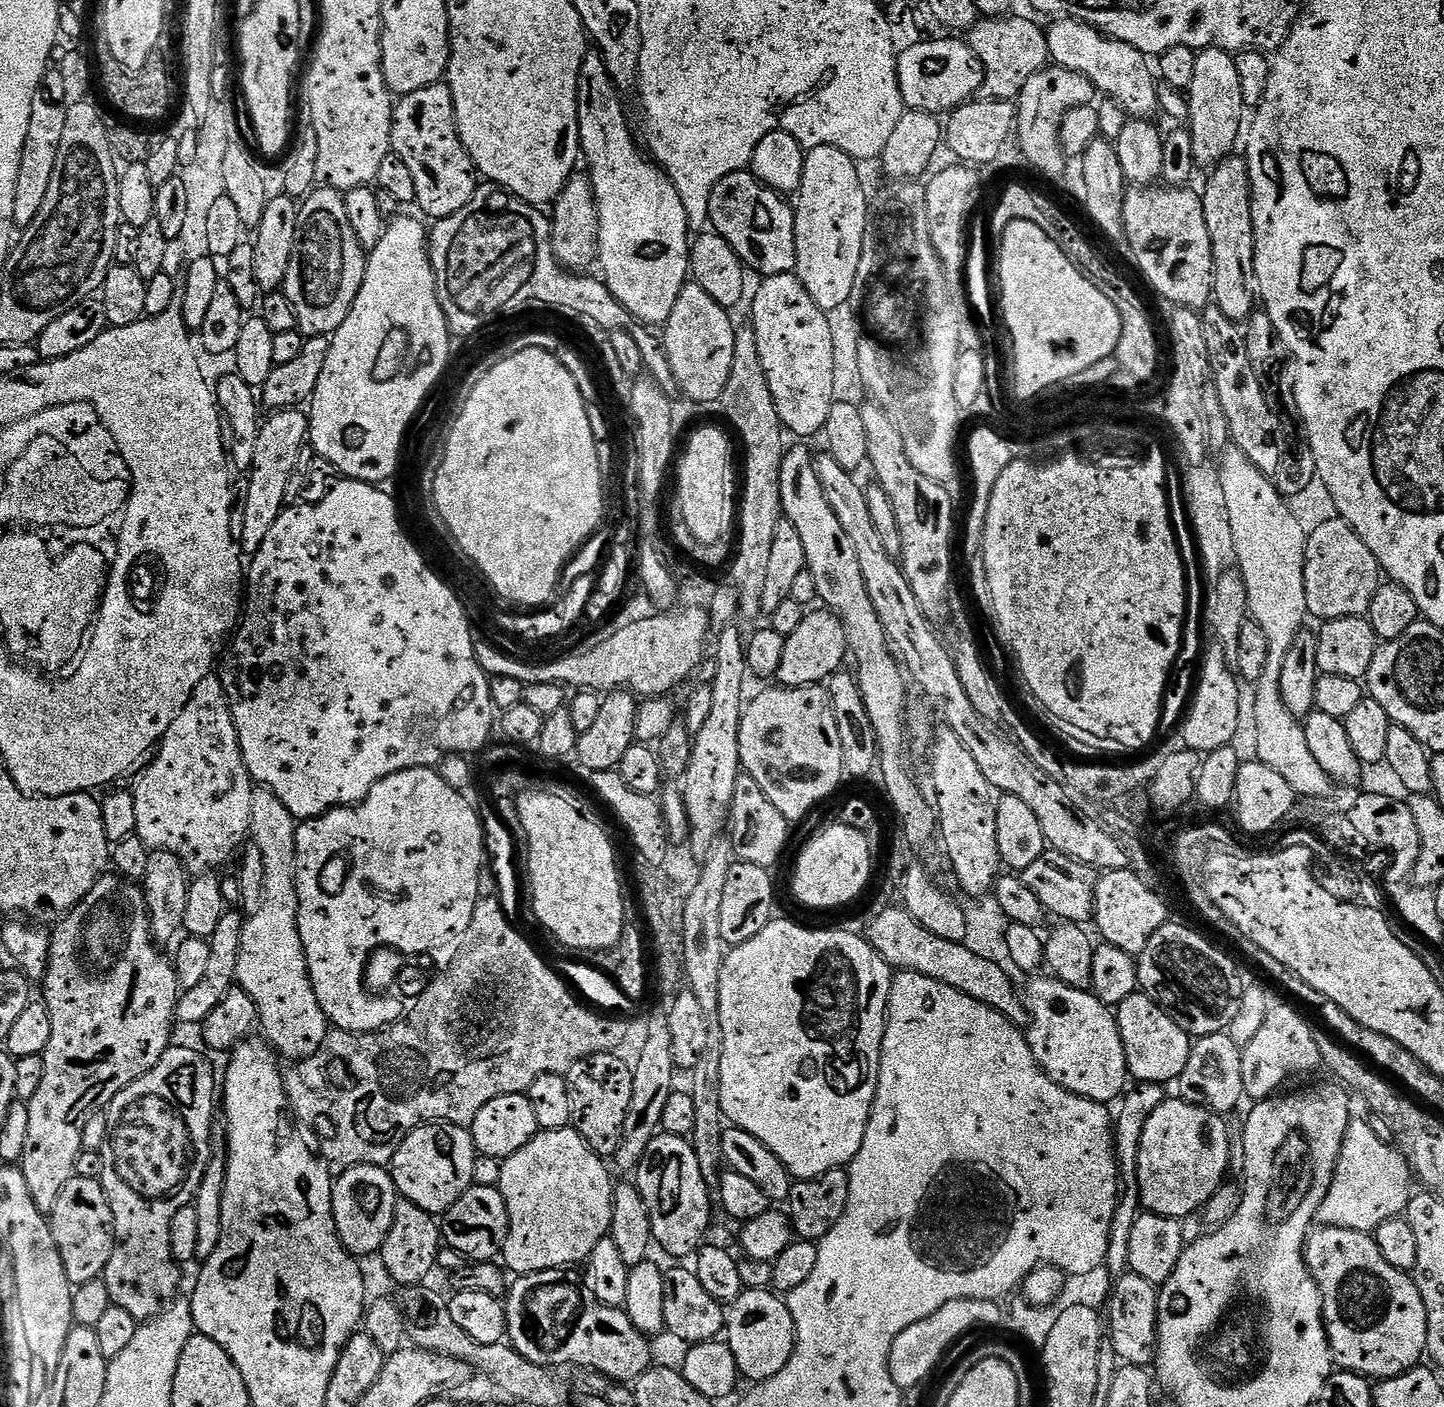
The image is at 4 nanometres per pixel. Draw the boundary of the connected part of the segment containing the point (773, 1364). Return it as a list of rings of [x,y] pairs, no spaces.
[[[750,1288],[741,1294],[726,1312],[726,1347],[738,1362],[741,1377],[748,1382],[774,1378],[790,1362],[796,1348],[796,1327],[787,1303],[775,1291]]]

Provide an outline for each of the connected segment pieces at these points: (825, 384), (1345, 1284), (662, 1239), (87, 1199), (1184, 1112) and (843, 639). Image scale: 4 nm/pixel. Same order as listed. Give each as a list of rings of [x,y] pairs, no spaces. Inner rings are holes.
[[[794,274],[787,276],[765,276],[759,281],[760,289],[752,300],[752,320],[750,327],[756,331],[758,354],[762,358],[762,370],[774,398],[780,423],[789,433],[809,438],[815,431],[826,426],[826,418],[837,399],[836,379],[838,373],[834,366],[834,338],[830,334],[828,314],[823,312],[806,294],[802,282]]]
[[[1317,1227],[1304,1246],[1304,1261],[1322,1294],[1324,1325],[1337,1369],[1357,1372],[1365,1378],[1376,1376],[1380,1380],[1389,1380],[1417,1367],[1425,1359],[1426,1306],[1422,1306],[1418,1286],[1414,1286],[1409,1273],[1394,1270],[1394,1266],[1382,1258],[1382,1250],[1378,1250],[1375,1239],[1369,1233]]]
[[[658,1134],[650,1142],[650,1146],[646,1146],[646,1154],[640,1160],[640,1164],[636,1167],[634,1173],[634,1183],[636,1189],[642,1194],[642,1198],[646,1202],[646,1210],[650,1210],[650,1226],[652,1227],[652,1239],[664,1252],[669,1252],[672,1256],[688,1256],[691,1257],[693,1254],[700,1251],[702,1245],[705,1243],[706,1237],[704,1235],[708,1232],[708,1227],[712,1224],[712,1202],[714,1206],[714,1200],[710,1195],[710,1189],[708,1183],[702,1178],[702,1166],[698,1166],[698,1158],[696,1157],[696,1151],[693,1150],[691,1143],[685,1137],[682,1136],[670,1136],[667,1134]]]
[[[75,1175],[70,1182],[66,1182],[66,1186],[62,1186],[62,1194],[58,1194],[54,1210],[50,1213],[50,1223],[58,1254],[62,1254],[62,1266],[66,1266],[66,1278],[70,1283],[75,1286],[101,1279],[116,1245],[116,1235],[110,1202],[99,1179],[91,1180]]]
[[[1165,1098],[1162,1106],[1150,1114],[1146,1130],[1142,1130],[1142,1146],[1138,1150],[1138,1186],[1143,1211],[1153,1212],[1171,1220],[1183,1221],[1199,1213],[1214,1193],[1225,1183],[1228,1163],[1232,1160],[1232,1140],[1223,1115],[1209,1108],[1199,1108],[1179,1098]]]
[[[831,610],[809,611],[802,626],[794,630],[784,641],[782,666],[778,666],[775,679],[785,688],[811,688],[823,685],[845,667],[844,659],[849,659],[848,634],[844,623]]]

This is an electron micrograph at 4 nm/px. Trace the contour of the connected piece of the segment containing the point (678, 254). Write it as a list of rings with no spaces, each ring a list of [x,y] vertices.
[[[588,51],[578,78],[578,118],[580,151],[586,157],[586,164],[588,160],[586,176],[592,181],[598,206],[598,268],[604,271],[602,279],[614,298],[630,310],[634,319],[649,326],[663,326],[670,314],[674,314],[674,306],[690,280],[690,229],[686,206],[682,206],[682,198],[678,198],[678,190],[674,190],[668,175],[645,153],[645,157],[640,153],[620,96],[621,89],[613,84],[599,51]]]

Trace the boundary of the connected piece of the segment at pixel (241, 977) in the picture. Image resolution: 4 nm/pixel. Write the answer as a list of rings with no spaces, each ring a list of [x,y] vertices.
[[[253,787],[250,798],[251,843],[262,850],[262,863],[266,866],[266,882],[262,890],[262,902],[256,912],[244,921],[241,932],[241,946],[238,947],[238,962],[235,983],[250,998],[256,1007],[259,1027],[264,1027],[263,1039],[285,1061],[299,1062],[318,1054],[322,1042],[326,1042],[330,1025],[322,1006],[318,1006],[318,994],[310,982],[310,970],[306,966],[306,950],[302,946],[302,934],[298,934],[298,890],[296,889],[296,829],[295,816],[278,802],[278,798],[268,788]]]

